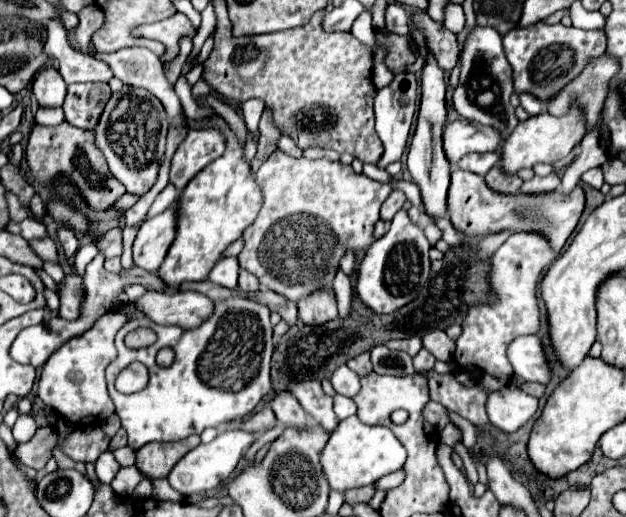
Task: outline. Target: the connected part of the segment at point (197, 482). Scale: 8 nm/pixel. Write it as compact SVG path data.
M223 430L223 432L217 434L217 438L213 442L199 444L197 448L193 448L191 452L187 452L175 464L175 468L171 470L171 474L167 476L167 480L183 496L191 496L191 494L197 494L197 492L213 490L213 488L217 488L221 482L225 482L233 474L237 462L241 460L241 456L245 454L245 450L253 444L253 440L255 440L255 434L253 432L245 432L245 430Z

